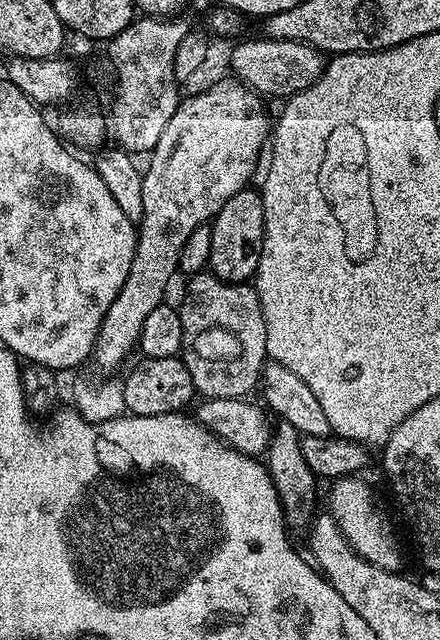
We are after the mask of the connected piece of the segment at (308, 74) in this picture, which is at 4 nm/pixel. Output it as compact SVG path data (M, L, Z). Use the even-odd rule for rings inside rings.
M245 38L236 43L238 45L232 51L233 72L231 71L239 82L243 83L245 87L252 88L257 95L291 97L302 89L314 85L314 81L319 79L324 72L325 56L308 43L302 43L299 39L259 38L256 40ZM244 41L245 43L242 43Z

